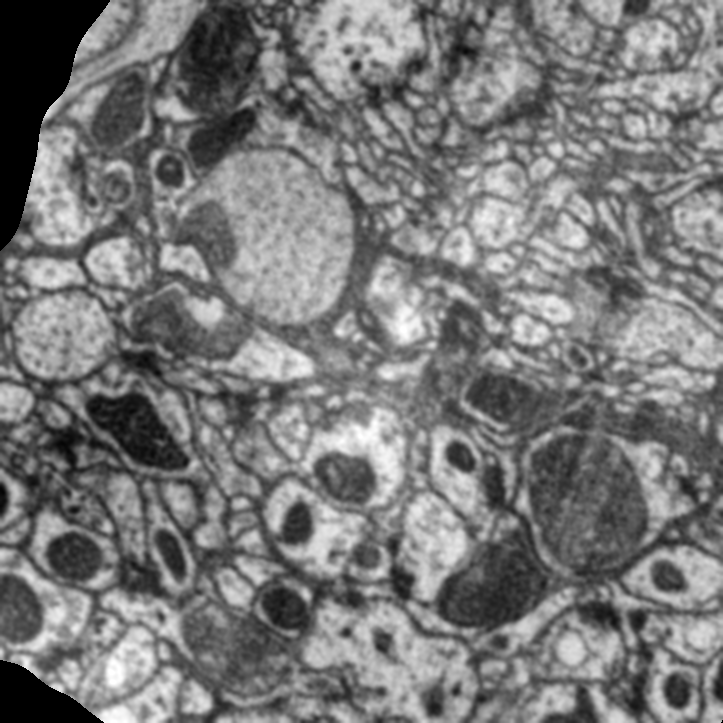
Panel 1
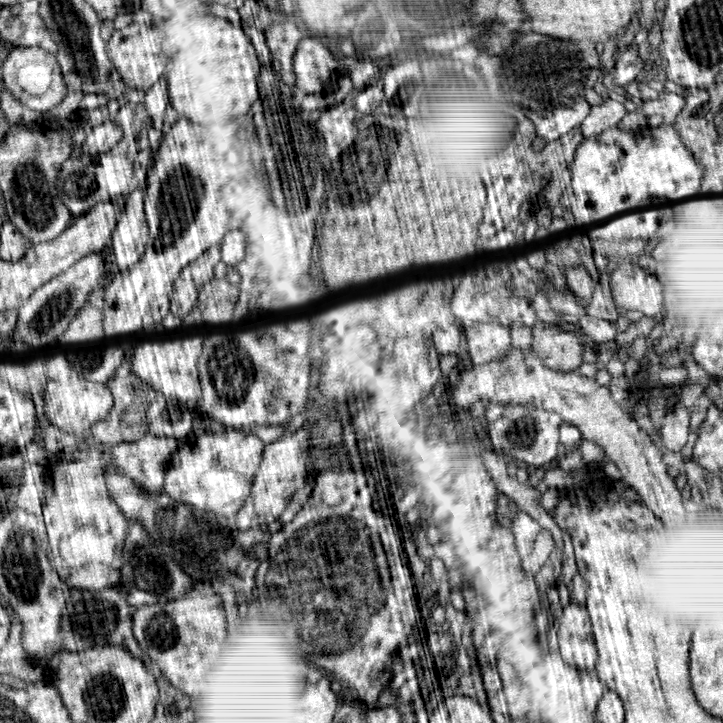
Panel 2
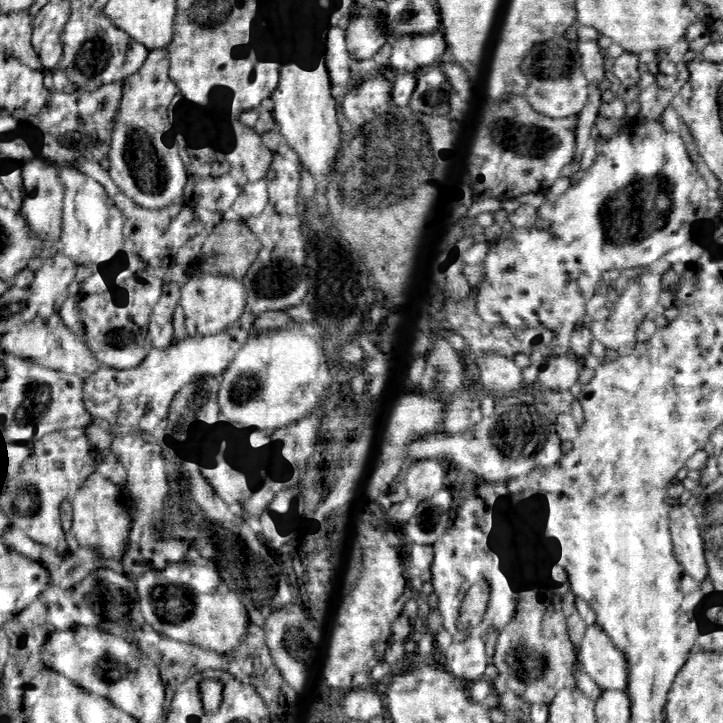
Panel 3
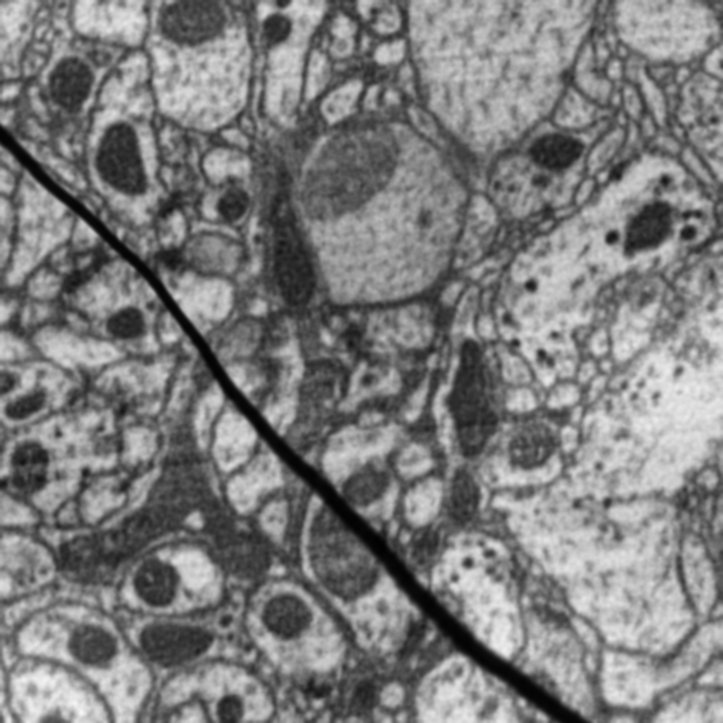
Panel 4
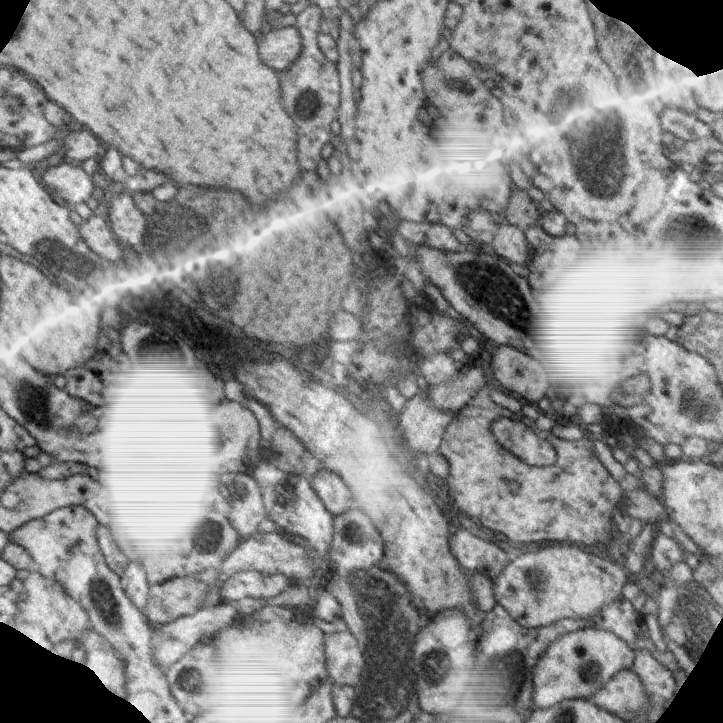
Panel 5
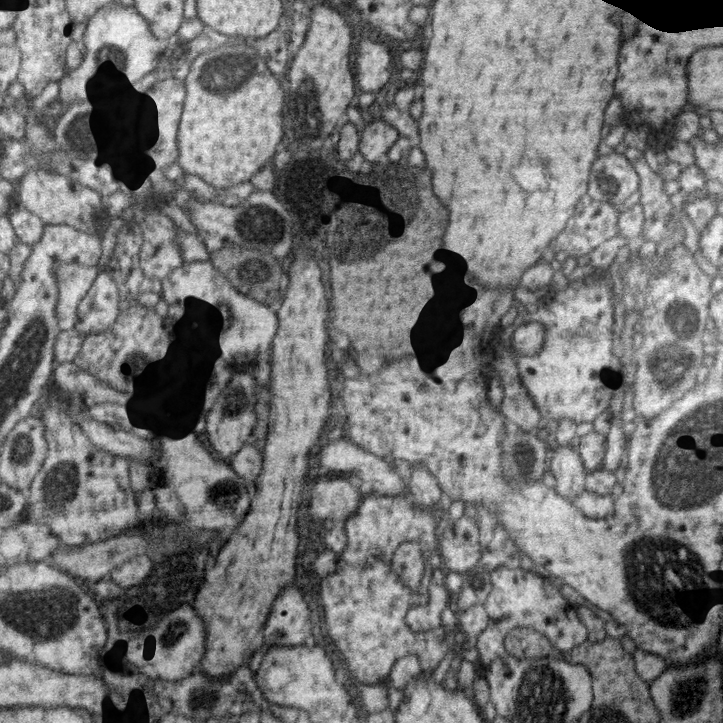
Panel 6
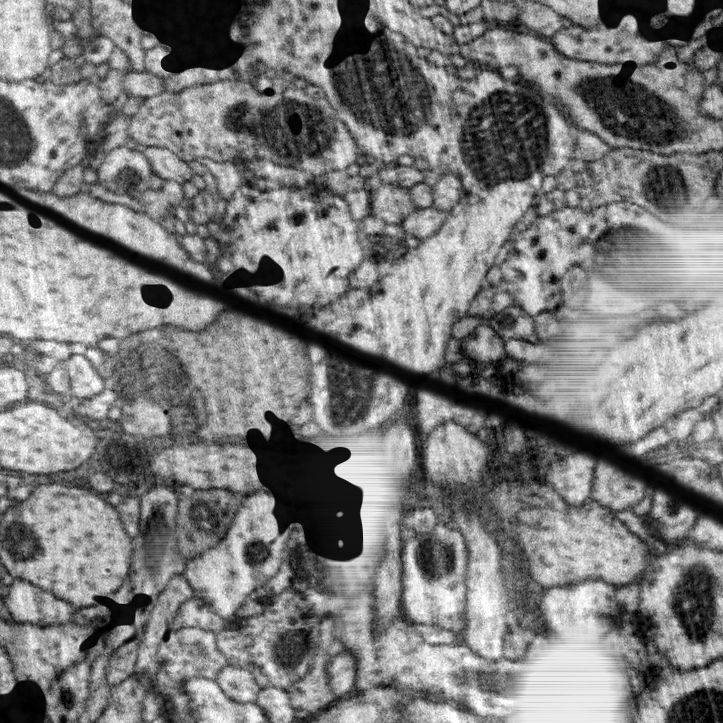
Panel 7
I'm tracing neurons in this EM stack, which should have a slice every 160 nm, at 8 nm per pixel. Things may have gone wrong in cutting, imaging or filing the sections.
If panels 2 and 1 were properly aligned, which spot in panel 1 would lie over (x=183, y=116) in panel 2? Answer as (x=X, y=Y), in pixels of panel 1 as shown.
(x=81, y=393)

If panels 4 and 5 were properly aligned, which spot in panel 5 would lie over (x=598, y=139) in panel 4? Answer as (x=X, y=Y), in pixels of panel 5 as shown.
(x=302, y=41)

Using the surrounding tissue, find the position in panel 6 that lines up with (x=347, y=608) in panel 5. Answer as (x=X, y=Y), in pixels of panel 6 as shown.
(x=170, y=531)

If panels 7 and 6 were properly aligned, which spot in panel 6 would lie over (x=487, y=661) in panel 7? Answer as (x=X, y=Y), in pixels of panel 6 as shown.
(x=113, y=553)

